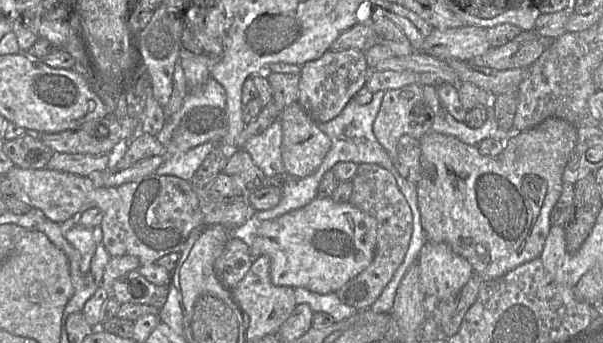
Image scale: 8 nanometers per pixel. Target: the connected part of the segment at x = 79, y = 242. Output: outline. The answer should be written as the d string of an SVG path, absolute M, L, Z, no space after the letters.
M77 215L61 223L66 240L80 253L80 271L82 274L90 271L90 262L96 246L102 241L100 225L87 228L76 223Z

